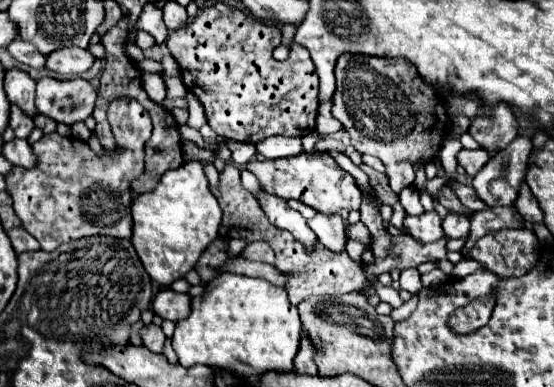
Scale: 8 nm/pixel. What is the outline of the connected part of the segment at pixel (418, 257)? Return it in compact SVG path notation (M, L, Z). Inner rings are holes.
M363 197L363 203L361 203L361 223L365 223L365 227L371 231L371 237L373 237L373 245L371 245L371 251L373 251L373 257L375 261L373 263L365 263L365 277L367 277L367 283L365 283L365 289L359 289L359 293L367 293L367 289L371 287L371 283L385 271L389 269L407 269L407 267L417 267L425 261L435 261L435 259L445 259L447 257L447 249L445 249L445 237L441 241L435 241L435 243L419 243L415 241L411 235L389 235L385 225L381 223L381 215L379 211L367 201L367 197Z

